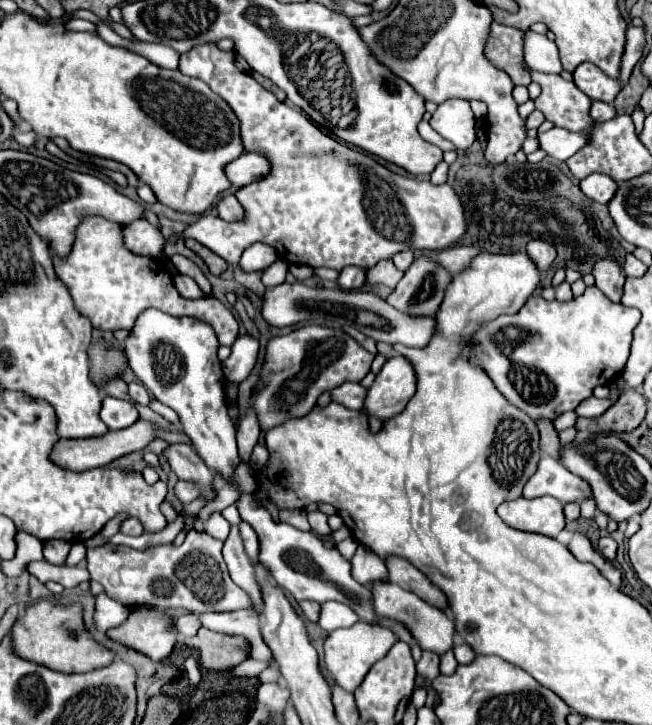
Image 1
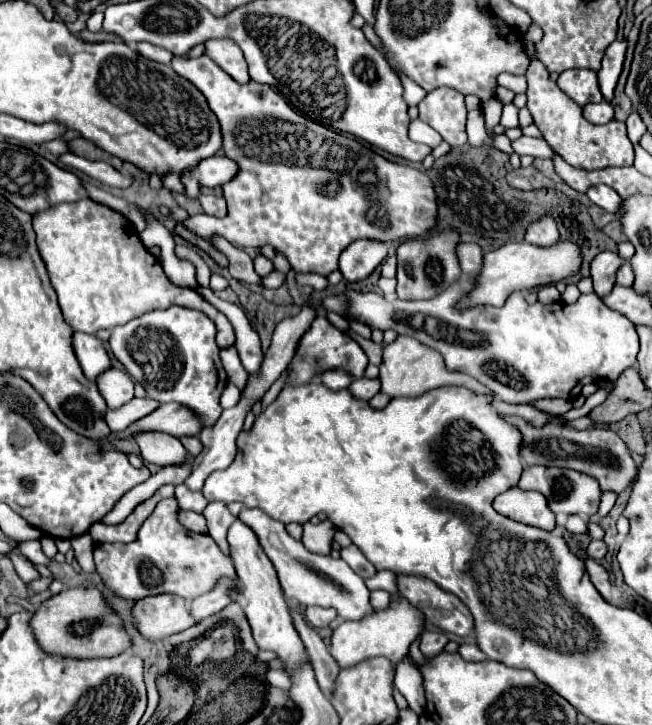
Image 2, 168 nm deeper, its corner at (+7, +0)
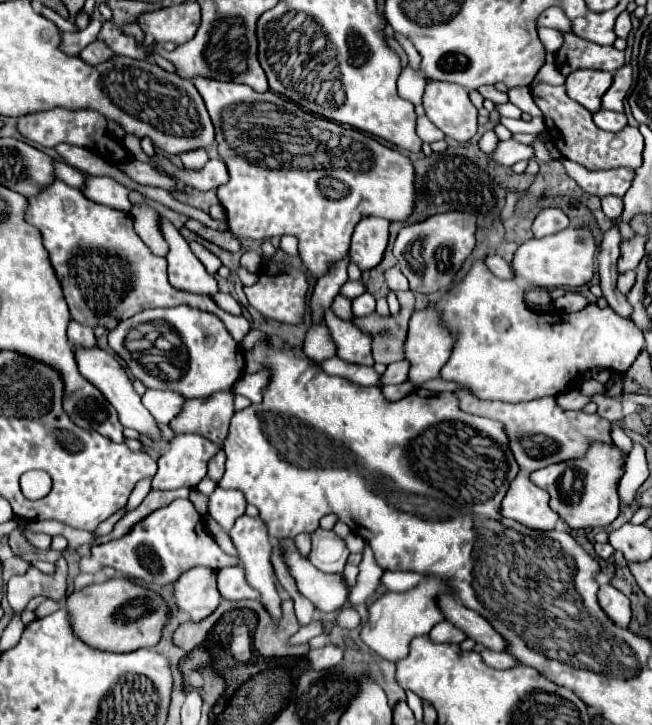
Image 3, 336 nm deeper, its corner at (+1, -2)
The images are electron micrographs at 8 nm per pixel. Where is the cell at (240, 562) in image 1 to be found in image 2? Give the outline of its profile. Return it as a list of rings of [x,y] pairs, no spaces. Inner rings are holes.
[[[210,501],[202,513],[208,521],[208,531],[212,539],[218,543],[222,553],[228,553],[228,541],[226,541],[226,531],[228,527],[236,521],[236,517],[228,511],[226,503],[222,501]]]

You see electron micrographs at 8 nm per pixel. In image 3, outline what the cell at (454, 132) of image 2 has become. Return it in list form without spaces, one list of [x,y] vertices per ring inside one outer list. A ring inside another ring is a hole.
[[[430,81],[424,91],[428,119],[446,135],[466,143],[476,133],[478,111],[468,99],[468,91],[456,83]]]

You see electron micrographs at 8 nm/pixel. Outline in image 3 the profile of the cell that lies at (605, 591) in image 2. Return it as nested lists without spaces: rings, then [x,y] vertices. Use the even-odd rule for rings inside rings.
[[[604,585],[598,591],[598,601],[600,601],[600,607],[604,609],[604,613],[614,623],[618,623],[620,627],[628,627],[628,623],[630,623],[630,601],[624,593],[620,593],[612,585]]]

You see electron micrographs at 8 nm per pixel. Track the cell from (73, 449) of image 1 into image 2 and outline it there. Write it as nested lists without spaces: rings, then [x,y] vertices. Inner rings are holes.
[[[164,403],[160,409],[156,409],[156,413],[150,413],[150,417],[132,423],[124,433],[112,433],[112,437],[130,437],[132,433],[144,429],[184,437],[184,435],[198,435],[202,431],[202,423],[192,409],[178,403]]]

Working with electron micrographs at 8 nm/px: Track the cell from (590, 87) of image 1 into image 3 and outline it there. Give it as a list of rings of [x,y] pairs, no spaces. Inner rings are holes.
[[[574,71],[566,77],[566,91],[570,99],[584,107],[600,107],[602,95],[612,85],[612,73],[608,71]]]

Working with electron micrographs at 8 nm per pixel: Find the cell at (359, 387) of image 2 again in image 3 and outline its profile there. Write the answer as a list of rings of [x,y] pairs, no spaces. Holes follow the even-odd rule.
[[[398,361],[386,367],[384,375],[380,377],[380,385],[378,387],[386,387],[386,385],[398,385],[404,383],[408,375],[408,363],[406,361]]]

